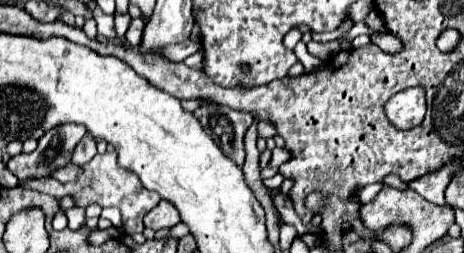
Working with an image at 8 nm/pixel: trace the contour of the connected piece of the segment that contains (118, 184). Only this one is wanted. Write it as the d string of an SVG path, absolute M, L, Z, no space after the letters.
M104 153L104 155L96 155L90 163L86 163L82 167L82 175L78 177L76 183L60 183L52 177L48 179L34 179L34 181L26 181L22 183L28 189L36 189L40 193L48 193L52 197L64 197L64 195L72 195L76 205L86 207L90 203L98 203L100 207L118 207L122 213L122 227L118 229L120 235L130 235L130 233L142 233L144 225L142 225L142 217L146 215L146 211L150 211L158 201L160 195L154 191L144 189L144 185L138 181L138 177L126 169L122 169L116 163L116 153Z

